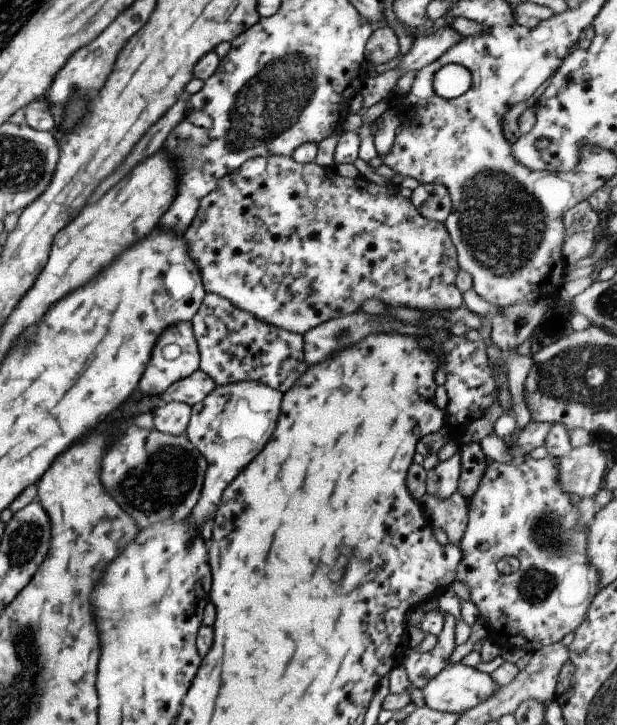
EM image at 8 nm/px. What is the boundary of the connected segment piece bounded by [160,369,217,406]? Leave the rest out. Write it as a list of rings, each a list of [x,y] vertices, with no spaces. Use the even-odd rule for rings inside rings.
[[[202,370],[190,374],[182,380],[171,384],[160,396],[164,402],[180,401],[190,406],[198,404],[206,395],[216,388],[216,382]]]

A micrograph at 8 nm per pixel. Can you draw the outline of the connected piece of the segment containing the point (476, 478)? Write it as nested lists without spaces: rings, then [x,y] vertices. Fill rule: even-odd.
[[[479,442],[468,443],[460,447],[461,468],[457,491],[463,494],[468,502],[476,494],[484,476],[489,459]]]

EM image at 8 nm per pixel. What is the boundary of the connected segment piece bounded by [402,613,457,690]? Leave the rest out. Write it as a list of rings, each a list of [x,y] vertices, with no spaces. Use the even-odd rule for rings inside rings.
[[[444,613],[444,632],[438,636],[436,646],[430,652],[414,652],[409,649],[402,659],[404,670],[415,688],[422,690],[432,678],[436,678],[444,668],[450,666],[450,656],[454,652],[456,621],[450,613]]]

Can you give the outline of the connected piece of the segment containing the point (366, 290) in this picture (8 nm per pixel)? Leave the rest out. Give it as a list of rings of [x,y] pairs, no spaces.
[[[278,155],[250,159],[244,162],[238,170],[234,170],[232,174],[222,177],[218,181],[218,186],[201,198],[196,216],[183,234],[188,242],[190,258],[196,262],[196,266],[200,270],[204,290],[207,293],[227,298],[240,310],[253,314],[258,320],[262,320],[270,326],[301,335],[328,320],[357,313],[361,310],[362,302],[372,300],[372,298],[377,298],[392,308],[406,306],[406,308],[414,308],[420,312],[444,312],[444,310],[454,312],[454,310],[458,310],[464,303],[462,293],[455,283],[460,268],[456,247],[446,230],[445,223],[424,218],[412,204],[411,199],[402,196],[397,187],[389,184],[378,185],[372,182],[368,184],[362,178],[360,178],[360,182],[362,184],[358,184],[355,179],[340,175],[335,164],[329,167],[323,167],[316,163],[300,164],[292,157]]]

